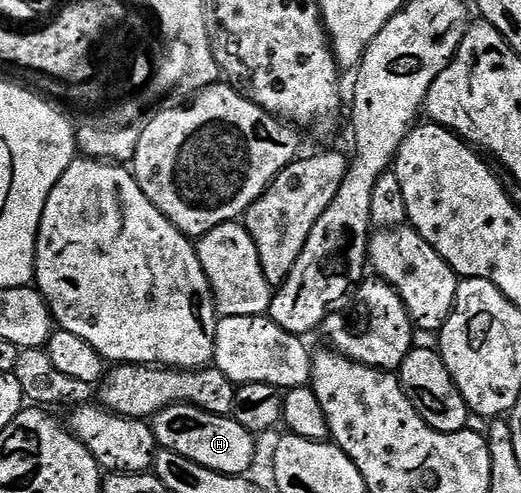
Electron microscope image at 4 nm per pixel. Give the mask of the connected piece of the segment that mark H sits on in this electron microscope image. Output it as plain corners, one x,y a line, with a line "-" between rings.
181,403
178,406
168,406
153,416
150,426
157,444
163,450
190,457
190,461
198,461
198,465
206,465
206,469
241,477
247,476
251,469
256,440
253,432
246,430
235,417
206,413
189,403

